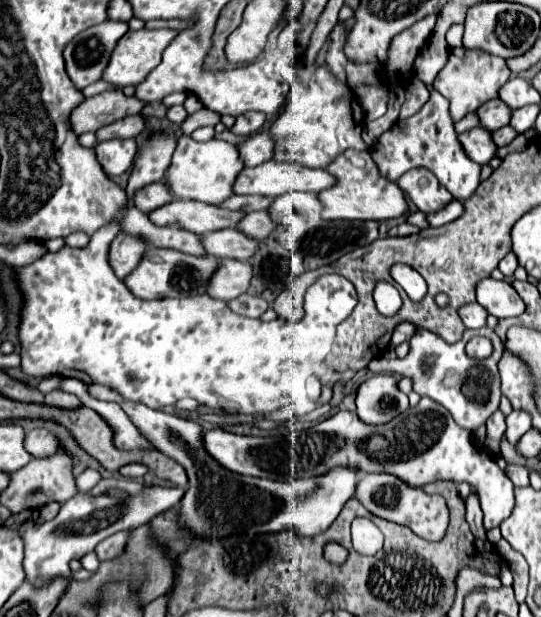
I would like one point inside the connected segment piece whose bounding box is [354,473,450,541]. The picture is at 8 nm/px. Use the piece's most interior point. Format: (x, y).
(385, 496)

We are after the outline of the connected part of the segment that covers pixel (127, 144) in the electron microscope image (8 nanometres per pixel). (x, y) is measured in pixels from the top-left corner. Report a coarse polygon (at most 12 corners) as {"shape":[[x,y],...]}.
{"shape":[[110,139],[94,147],[108,177],[126,173],[138,153],[136,139]]}

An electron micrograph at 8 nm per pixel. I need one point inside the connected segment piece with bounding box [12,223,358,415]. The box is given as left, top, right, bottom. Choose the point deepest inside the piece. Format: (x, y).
(77, 320)

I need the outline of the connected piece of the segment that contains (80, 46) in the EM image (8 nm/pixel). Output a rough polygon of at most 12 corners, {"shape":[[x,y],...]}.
{"shape":[[106,19],[64,49],[76,89],[100,73],[128,23]]}

